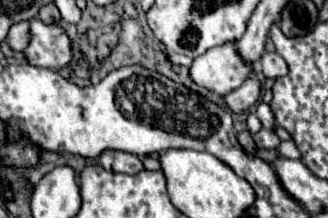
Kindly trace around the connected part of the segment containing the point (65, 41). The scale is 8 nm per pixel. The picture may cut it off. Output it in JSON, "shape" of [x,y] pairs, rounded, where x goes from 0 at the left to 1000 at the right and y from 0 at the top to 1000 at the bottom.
{"shape":[[[98,83],[91,156],[98,183],[73,229],[91,294],[183,321],[220,284],[220,183],[177,110],[140,119],[116,83]]]}

